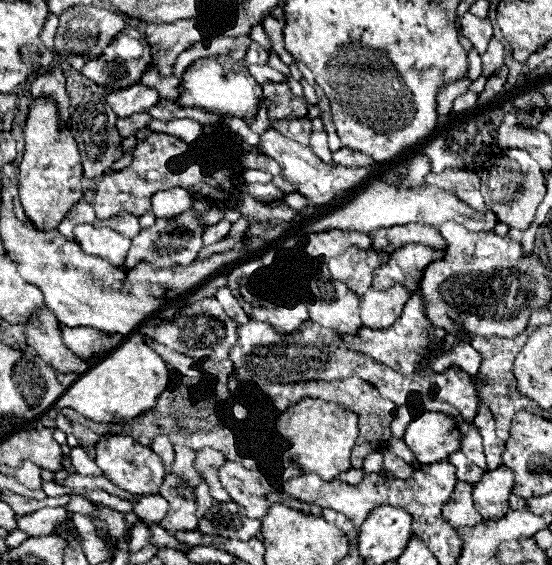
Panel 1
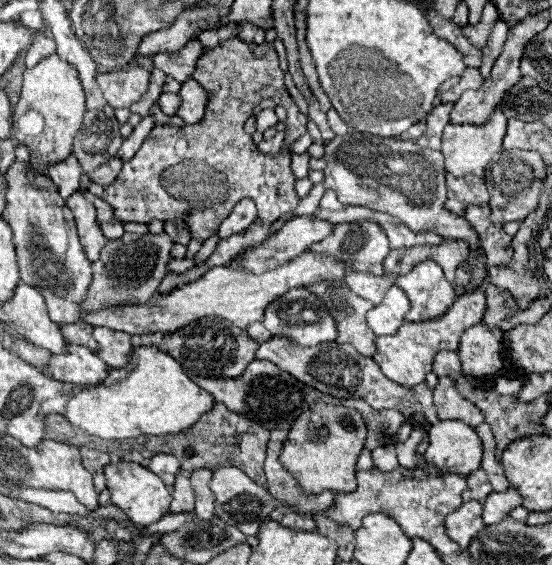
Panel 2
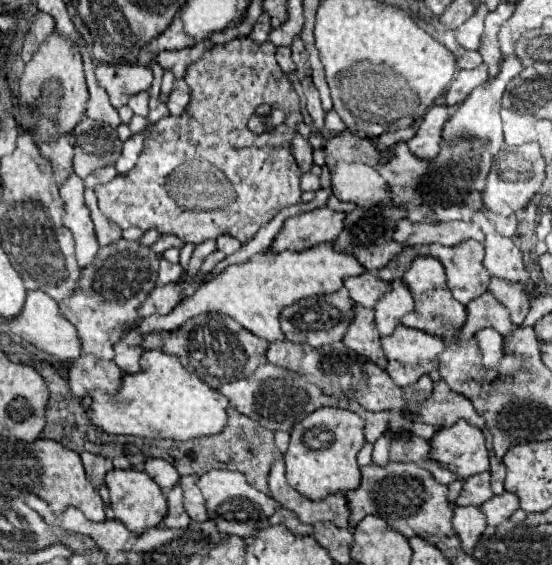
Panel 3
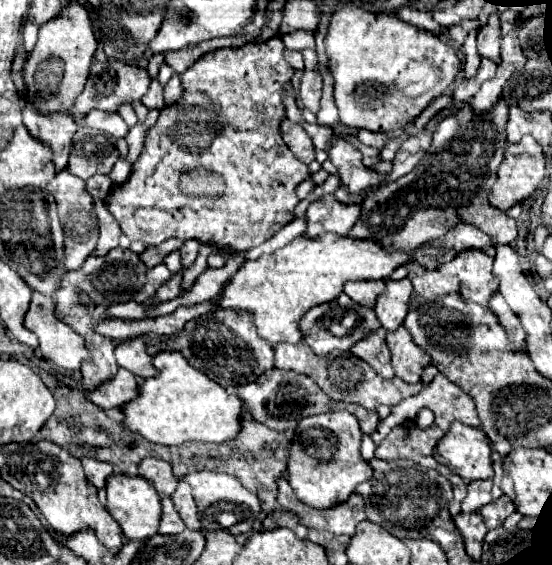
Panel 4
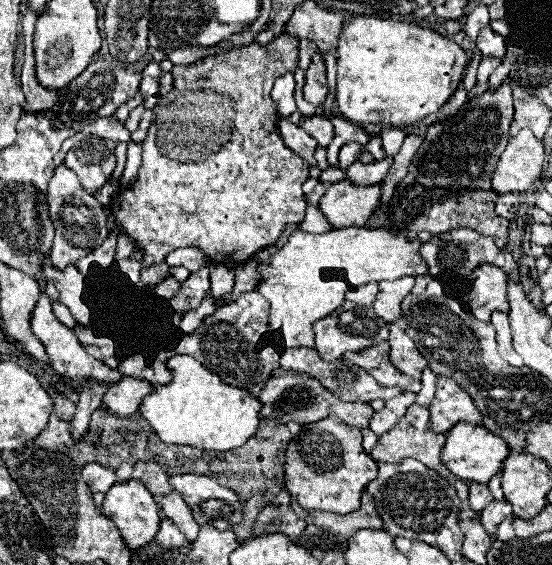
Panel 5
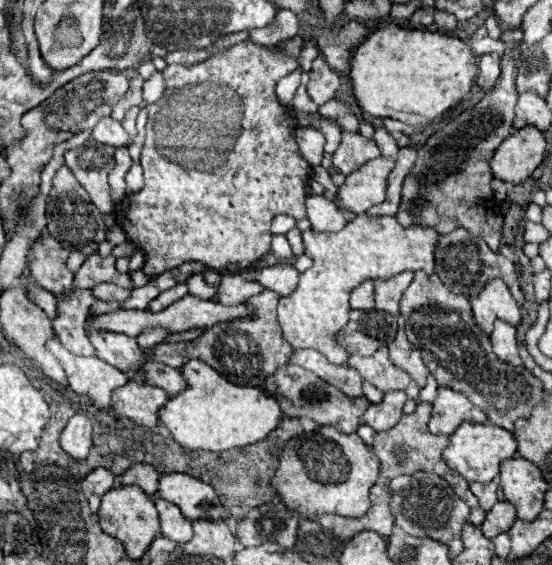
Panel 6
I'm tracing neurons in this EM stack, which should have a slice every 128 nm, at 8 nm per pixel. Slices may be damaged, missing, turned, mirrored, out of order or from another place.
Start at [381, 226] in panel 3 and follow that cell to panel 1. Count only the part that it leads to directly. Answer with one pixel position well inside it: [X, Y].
[322, 246]

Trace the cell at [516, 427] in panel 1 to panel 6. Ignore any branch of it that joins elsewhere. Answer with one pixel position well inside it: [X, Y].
[523, 485]

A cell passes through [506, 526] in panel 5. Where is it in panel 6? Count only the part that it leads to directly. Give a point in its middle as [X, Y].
[502, 544]

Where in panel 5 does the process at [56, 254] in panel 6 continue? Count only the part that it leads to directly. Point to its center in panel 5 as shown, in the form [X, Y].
[69, 283]

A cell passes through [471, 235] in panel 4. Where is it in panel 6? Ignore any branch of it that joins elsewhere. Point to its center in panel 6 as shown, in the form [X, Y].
[466, 265]

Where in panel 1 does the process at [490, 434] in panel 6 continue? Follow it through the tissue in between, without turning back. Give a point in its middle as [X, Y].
[434, 438]

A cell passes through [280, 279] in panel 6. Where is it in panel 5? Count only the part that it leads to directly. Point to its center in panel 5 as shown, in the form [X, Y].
[247, 280]

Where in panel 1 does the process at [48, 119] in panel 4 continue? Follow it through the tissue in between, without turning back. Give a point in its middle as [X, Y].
[82, 213]

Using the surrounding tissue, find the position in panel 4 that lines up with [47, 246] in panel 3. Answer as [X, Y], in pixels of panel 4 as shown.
[47, 246]

